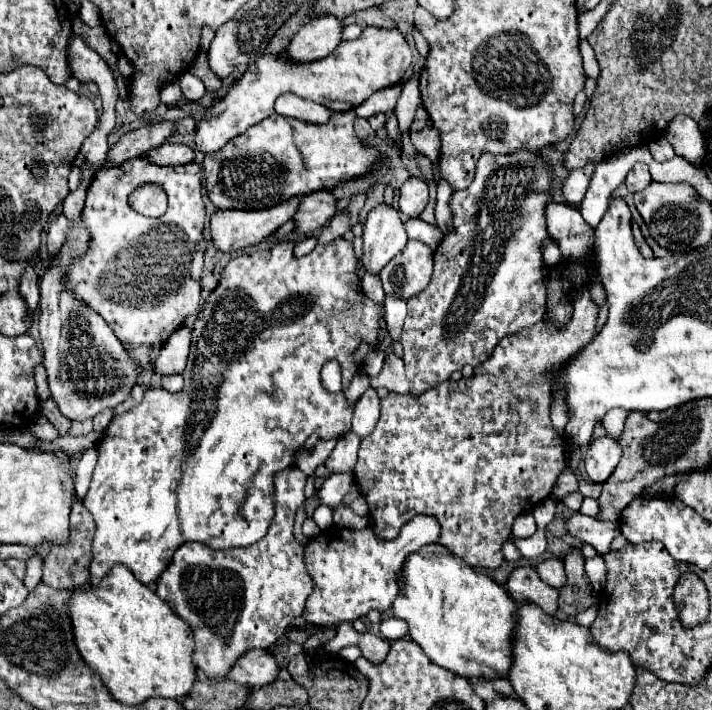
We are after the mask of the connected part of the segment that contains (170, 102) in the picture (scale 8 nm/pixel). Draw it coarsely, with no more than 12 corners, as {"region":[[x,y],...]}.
{"region":[[177,82],[165,84],[161,102],[175,106],[181,96]]}

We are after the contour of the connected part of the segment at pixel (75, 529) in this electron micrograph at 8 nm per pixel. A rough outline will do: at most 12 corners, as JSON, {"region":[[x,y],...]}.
{"region":[[71,506],[67,544],[49,544],[43,584],[61,590],[89,580],[95,520]]}

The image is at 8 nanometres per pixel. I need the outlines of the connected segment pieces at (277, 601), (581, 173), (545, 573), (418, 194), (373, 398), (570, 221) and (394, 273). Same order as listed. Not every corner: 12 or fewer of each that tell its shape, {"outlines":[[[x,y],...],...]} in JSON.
{"outlines":[[[275,474],[275,518],[249,548],[187,542],[157,596],[225,678],[269,648],[313,590],[293,536],[307,476]],[[587,162],[573,170],[563,194],[567,202],[579,204],[597,164]],[[557,558],[537,564],[543,582],[561,590],[567,582]],[[409,178],[401,186],[399,210],[419,216],[427,206],[425,180]],[[369,388],[355,404],[353,432],[373,432],[381,400]],[[551,202],[547,230],[563,258],[587,258],[593,228],[577,208]],[[407,242],[383,270],[385,294],[411,298],[431,280],[433,250]]]}

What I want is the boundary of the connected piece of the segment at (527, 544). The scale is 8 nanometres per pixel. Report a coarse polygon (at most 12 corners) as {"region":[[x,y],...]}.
{"region":[[543,522],[531,538],[513,538],[523,558],[537,558],[547,542]]}

